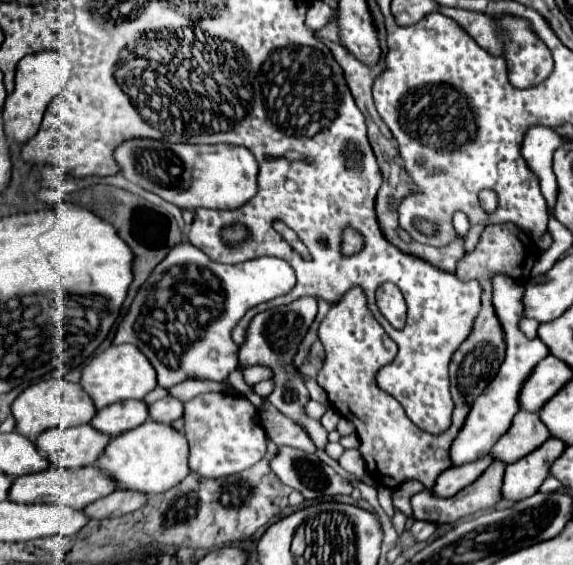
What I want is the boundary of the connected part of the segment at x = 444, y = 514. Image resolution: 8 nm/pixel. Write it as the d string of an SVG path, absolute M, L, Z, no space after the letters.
M493 461L487 471L469 487L461 489L457 495L453 497L435 497L435 493L431 493L429 489L423 489L421 493L411 497L411 505L413 505L413 515L415 519L423 519L429 523L455 523L457 519L463 519L465 515L473 515L477 511L485 511L495 507L495 503L499 503L503 499L501 495L501 485L503 485L503 473L505 473L505 463L503 461Z

